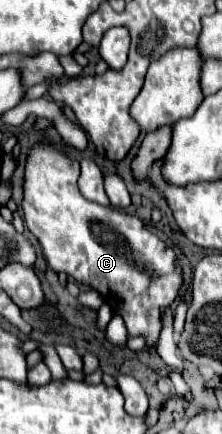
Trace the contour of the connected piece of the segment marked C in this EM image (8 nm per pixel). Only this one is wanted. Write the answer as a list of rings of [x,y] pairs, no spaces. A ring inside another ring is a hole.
[[[34,144],[26,154],[24,164],[24,198],[22,198],[22,214],[26,228],[38,238],[42,252],[52,270],[64,272],[76,282],[86,284],[98,292],[102,292],[108,306],[114,314],[122,314],[130,336],[146,336],[146,346],[154,346],[160,334],[160,308],[170,306],[178,294],[182,272],[176,264],[176,254],[170,246],[166,246],[156,234],[152,234],[144,222],[126,212],[104,208],[96,202],[86,200],[78,190],[80,162],[64,154],[62,150],[48,144]]]

